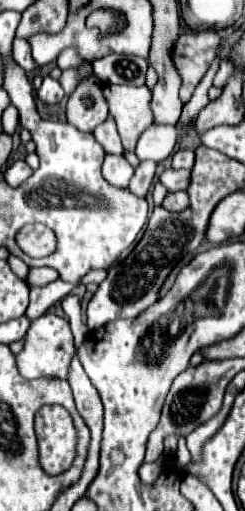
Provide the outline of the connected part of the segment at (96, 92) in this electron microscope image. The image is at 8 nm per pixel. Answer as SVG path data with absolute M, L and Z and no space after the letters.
M90 72L80 80L66 108L68 122L80 132L92 132L108 116L108 104L102 94L102 82Z

